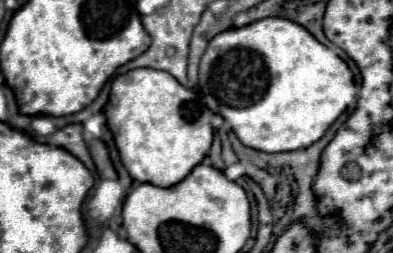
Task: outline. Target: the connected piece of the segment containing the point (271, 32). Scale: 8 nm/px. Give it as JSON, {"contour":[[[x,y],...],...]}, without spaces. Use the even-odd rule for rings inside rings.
{"contour":[[[262,18],[262,20],[256,20],[256,22],[250,22],[248,26],[230,28],[230,30],[224,30],[224,32],[216,34],[216,38],[212,38],[212,42],[208,42],[208,50],[204,52],[204,56],[200,60],[200,78],[198,78],[198,84],[200,84],[200,94],[202,94],[204,104],[212,112],[220,114],[230,124],[230,128],[234,130],[234,134],[240,138],[240,142],[244,146],[254,148],[254,150],[262,150],[262,152],[288,152],[288,150],[308,148],[310,144],[314,144],[316,140],[320,140],[324,136],[324,132],[328,130],[328,126],[356,98],[356,86],[354,86],[352,72],[346,66],[346,62],[342,58],[338,58],[330,48],[326,48],[324,44],[320,44],[304,26],[300,26],[300,24],[292,22],[292,20],[286,20],[286,18]]]}

